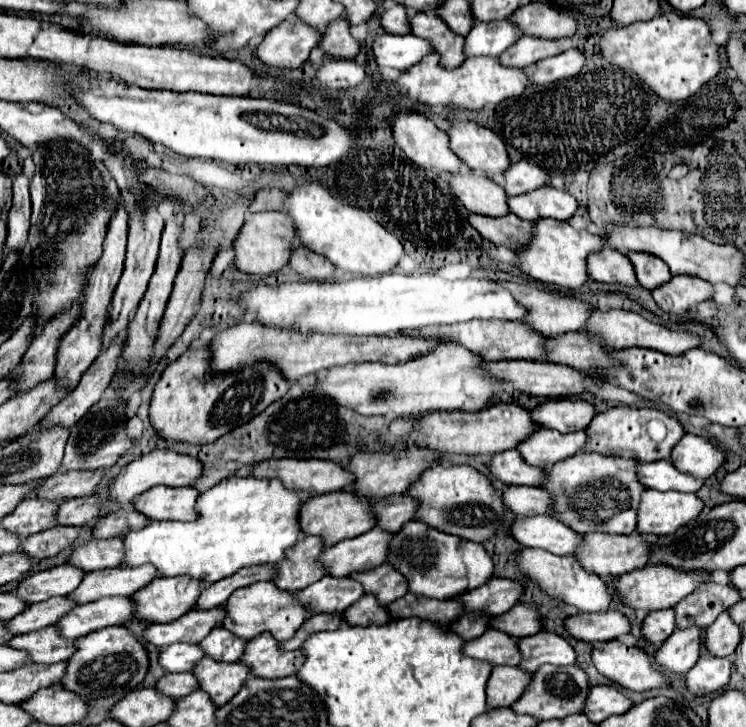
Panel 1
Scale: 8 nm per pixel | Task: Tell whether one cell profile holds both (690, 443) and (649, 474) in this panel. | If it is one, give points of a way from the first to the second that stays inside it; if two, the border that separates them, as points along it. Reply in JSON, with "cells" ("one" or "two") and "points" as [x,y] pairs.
{"cells":"two","points":[[669,459],[673,463],[673,466],[676,466],[678,469],[681,469],[681,472],[686,472],[690,475],[705,479]]}

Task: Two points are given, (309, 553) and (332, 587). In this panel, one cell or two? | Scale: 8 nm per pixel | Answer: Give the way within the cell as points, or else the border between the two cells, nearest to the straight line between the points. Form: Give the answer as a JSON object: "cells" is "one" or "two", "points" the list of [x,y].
{"cells":"two","points":[[296,593],[299,592],[300,589],[308,588],[311,584],[317,582],[317,580],[322,580],[325,576],[329,575]]}

